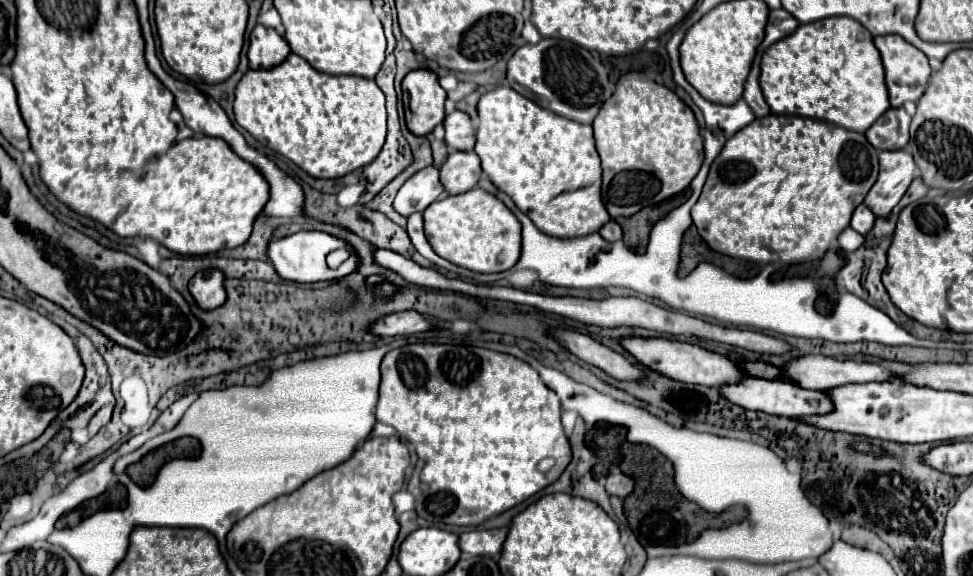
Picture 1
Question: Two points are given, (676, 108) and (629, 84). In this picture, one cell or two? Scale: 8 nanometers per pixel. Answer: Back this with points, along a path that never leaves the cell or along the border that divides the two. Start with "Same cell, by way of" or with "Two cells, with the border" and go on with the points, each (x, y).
Same cell, by way of (658, 90)

